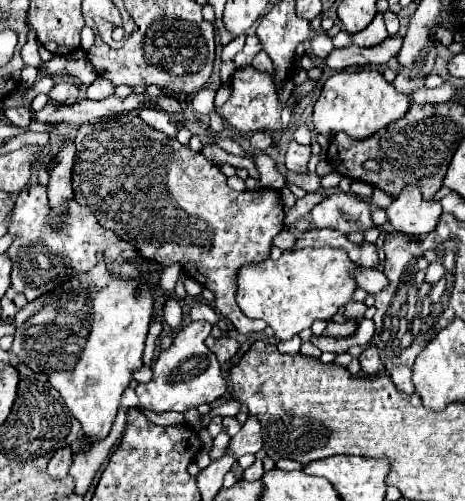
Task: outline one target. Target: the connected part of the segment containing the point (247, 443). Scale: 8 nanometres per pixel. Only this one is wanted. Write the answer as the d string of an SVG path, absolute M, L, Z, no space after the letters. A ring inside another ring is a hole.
M249 415L247 423L241 427L241 431L235 437L231 437L225 453L239 459L239 457L243 457L247 453L257 453L261 449L261 445L263 445L261 425L259 425L259 421L255 417Z

